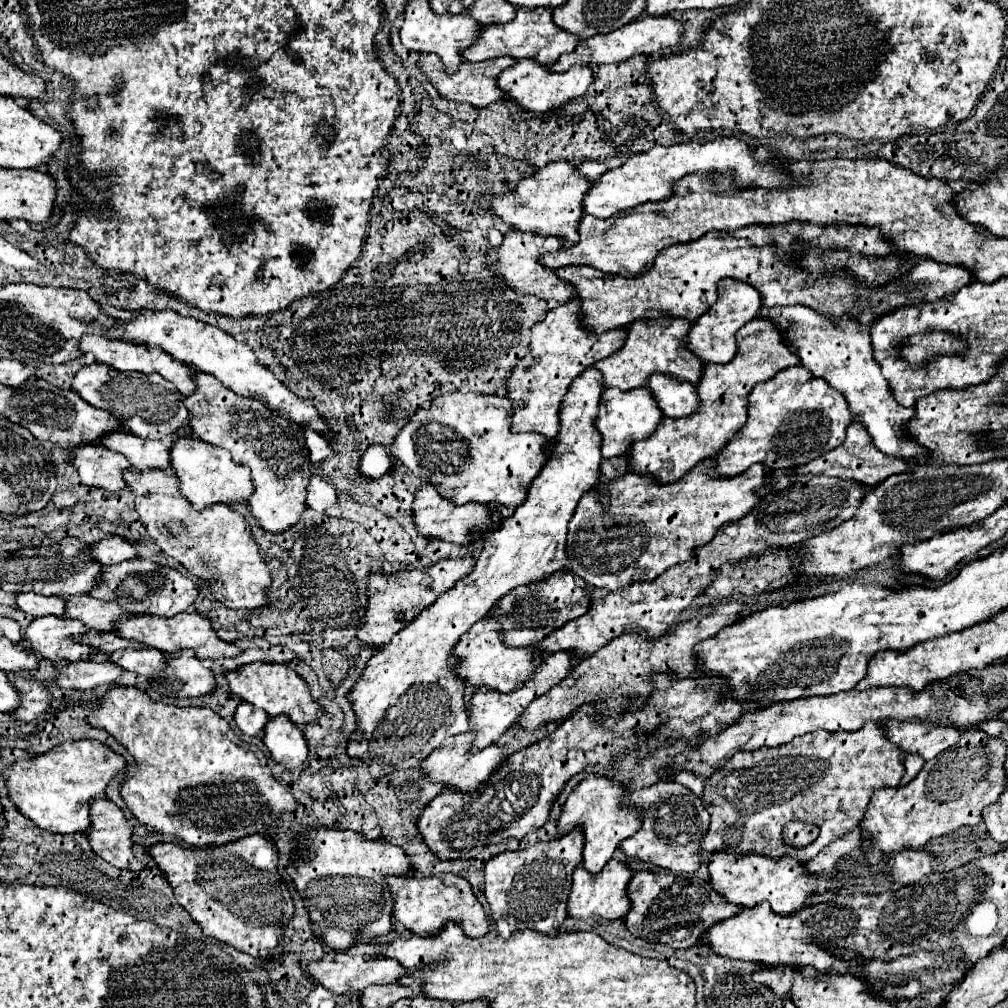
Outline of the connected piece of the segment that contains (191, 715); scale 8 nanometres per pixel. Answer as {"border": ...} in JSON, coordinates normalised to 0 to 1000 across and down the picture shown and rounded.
{"border":[[[112,681],[84,714],[92,722],[106,724],[106,728],[122,738],[134,752],[136,764],[132,770],[122,774],[118,788],[130,808],[140,817],[150,819],[154,825],[172,827],[189,839],[203,841],[213,837],[227,837],[249,827],[265,829],[281,806],[295,804],[295,796],[293,802],[289,800],[289,786],[271,772],[263,748],[251,738],[235,736],[231,732],[235,730],[231,722],[209,702],[164,700],[160,696],[152,696],[144,687],[136,683]]]}

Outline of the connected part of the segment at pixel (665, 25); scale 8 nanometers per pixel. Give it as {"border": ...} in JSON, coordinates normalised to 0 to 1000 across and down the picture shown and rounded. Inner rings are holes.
{"border":[[[640,16],[640,18],[632,18],[624,24],[620,24],[618,28],[612,28],[604,34],[594,34],[582,40],[574,40],[572,48],[566,54],[559,54],[551,63],[545,65],[545,71],[561,71],[570,63],[578,63],[578,65],[594,65],[594,63],[606,63],[606,62],[616,62],[616,60],[624,60],[630,54],[646,54],[652,52],[656,48],[662,46],[670,46],[674,44],[678,34],[678,24],[664,18],[664,16]]]}

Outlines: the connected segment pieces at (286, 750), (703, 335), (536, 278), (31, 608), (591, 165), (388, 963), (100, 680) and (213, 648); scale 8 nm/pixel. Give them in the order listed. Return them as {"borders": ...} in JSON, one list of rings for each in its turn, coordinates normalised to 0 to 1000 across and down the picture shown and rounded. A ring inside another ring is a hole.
{"borders":[[[[285,710],[267,712],[261,722],[261,738],[265,740],[269,752],[285,762],[297,760],[305,752],[305,736],[301,726]]],[[[717,276],[713,278],[713,296],[711,300],[688,319],[684,331],[678,337],[678,343],[684,345],[697,361],[721,361],[727,357],[731,349],[731,337],[729,329],[745,319],[749,313],[753,313],[755,308],[755,294],[751,288],[739,280],[727,278],[727,276]]],[[[505,228],[499,234],[499,240],[483,250],[483,260],[485,260],[485,266],[489,268],[489,272],[497,274],[499,280],[507,288],[511,288],[513,292],[529,292],[529,294],[539,296],[539,298],[551,298],[553,302],[561,302],[563,298],[566,298],[570,294],[570,286],[566,286],[566,282],[555,278],[549,268],[539,266],[535,262],[535,254],[539,250],[551,250],[559,244],[561,244],[561,238],[551,236],[551,234],[539,236],[539,234],[533,234],[533,232]]],[[[33,587],[17,589],[17,603],[31,609],[31,611],[63,611],[64,595],[59,591],[37,591]]],[[[578,159],[576,161],[576,165],[570,165],[570,169],[578,175],[578,177],[582,177],[582,179],[592,179],[598,171],[602,171],[602,165],[600,163],[596,163],[596,161],[586,161],[586,159]]],[[[326,944],[322,946],[318,952],[309,954],[303,964],[318,978],[322,978],[324,982],[332,984],[332,986],[342,986],[344,982],[352,982],[352,984],[360,984],[364,978],[368,976],[388,976],[392,972],[396,972],[402,962],[398,960],[398,956],[394,952],[384,952],[384,950],[372,950],[372,948],[346,948],[340,944]]],[[[78,655],[74,659],[66,659],[63,661],[53,677],[59,683],[76,683],[76,685],[88,685],[94,683],[98,679],[110,679],[114,677],[124,665],[110,659],[110,657],[90,657],[90,655]]],[[[182,607],[178,611],[172,613],[158,613],[158,611],[120,611],[118,617],[114,617],[114,629],[126,633],[126,635],[136,635],[148,643],[154,643],[162,649],[174,649],[180,645],[189,643],[193,647],[193,651],[197,651],[197,655],[215,655],[215,653],[231,653],[237,651],[239,645],[229,639],[229,637],[221,637],[215,633],[213,623],[209,619],[209,615],[201,613],[195,607]]]]}

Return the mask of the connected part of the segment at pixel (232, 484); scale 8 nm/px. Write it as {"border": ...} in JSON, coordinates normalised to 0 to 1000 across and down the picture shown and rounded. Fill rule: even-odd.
{"border":[[[178,435],[170,442],[170,464],[180,476],[182,492],[186,492],[193,506],[201,506],[209,500],[245,500],[249,488],[253,488],[249,466],[243,460],[233,460],[233,456],[229,456],[229,448],[223,444],[213,444],[193,435]]]}

